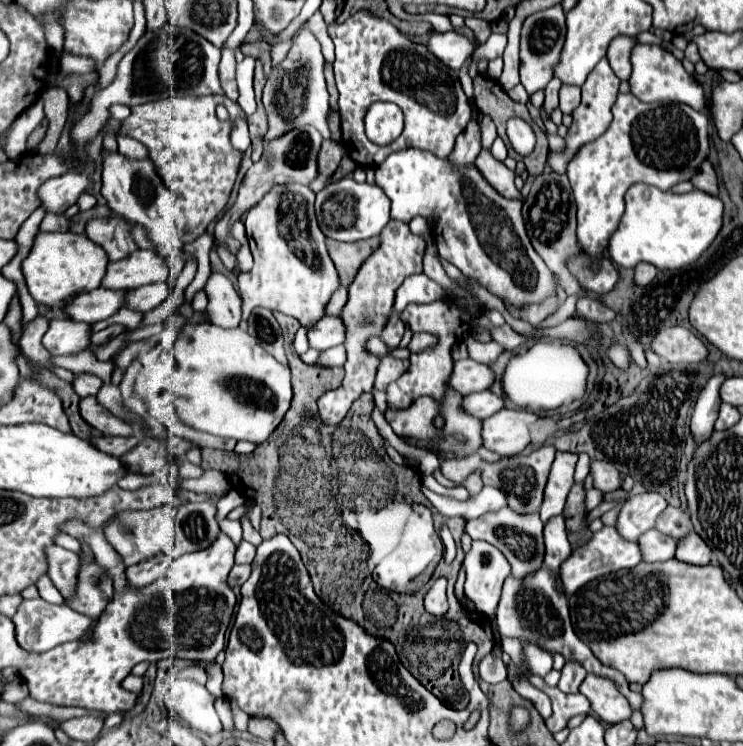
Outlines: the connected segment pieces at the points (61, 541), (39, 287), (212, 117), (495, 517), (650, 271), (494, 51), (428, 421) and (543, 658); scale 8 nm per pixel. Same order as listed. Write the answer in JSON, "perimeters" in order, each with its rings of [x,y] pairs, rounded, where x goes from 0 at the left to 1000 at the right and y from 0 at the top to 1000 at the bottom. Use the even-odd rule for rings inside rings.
{"perimeters":[[[[81,716],[81,717],[77,717],[74,721],[73,721],[73,727],[74,729],[87,735],[87,736],[92,736],[92,737],[96,737],[96,739],[106,739],[108,740],[108,729],[106,729],[106,725],[90,716]]],[[[52,310],[44,334],[31,347],[31,371],[36,379],[36,387],[42,398],[50,406],[58,406],[63,412],[82,412],[104,393],[125,390],[136,385],[136,374],[144,363],[144,339],[133,334],[125,323],[120,323],[114,315],[101,315],[96,310],[87,312],[58,312]]],[[[233,127],[209,138],[176,143],[176,154],[157,173],[157,181],[179,184],[198,197],[201,213],[206,216],[214,237],[238,261],[241,315],[246,326],[260,326],[273,310],[279,310],[308,269],[308,259],[324,221],[324,205],[311,197],[308,178],[314,168],[311,162],[322,154],[327,157],[324,143],[300,127]],[[292,141],[306,146],[308,162],[292,160]]],[[[672,682],[664,688],[653,688],[642,696],[637,696],[637,701],[631,704],[629,714],[634,717],[634,723],[645,723],[645,725],[655,725],[664,733],[669,733],[682,752],[690,760],[690,771],[693,773],[707,773],[712,765],[723,765],[731,757],[731,744],[734,744],[734,733],[731,733],[731,701],[725,696],[725,688],[715,688],[715,690],[699,690],[693,685],[682,682]]],[[[860,353],[860,355],[855,358],[852,377],[855,377],[855,382],[873,382],[873,379],[882,374],[882,369],[884,369],[884,361],[882,361],[879,355],[873,355],[873,353]]],[[[661,47],[661,50],[655,52],[655,58],[650,58],[650,60],[639,68],[639,74],[637,74],[637,84],[634,84],[634,92],[631,92],[634,103],[639,103],[639,101],[645,98],[645,95],[642,95],[642,82],[645,82],[645,79],[666,79],[674,76],[680,60],[682,60],[682,50],[680,50],[680,47]]],[[[564,532],[559,543],[553,543],[550,548],[540,548],[540,551],[521,548],[518,562],[524,564],[524,570],[534,583],[575,588],[575,586],[594,583],[583,572],[585,556],[588,556],[588,540],[580,532]]],[[[707,862],[707,878],[709,878],[709,886],[712,886],[712,897],[725,905],[725,908],[734,908],[742,894],[744,894],[744,881],[742,875],[731,873],[728,867],[717,865],[717,862]]]]}

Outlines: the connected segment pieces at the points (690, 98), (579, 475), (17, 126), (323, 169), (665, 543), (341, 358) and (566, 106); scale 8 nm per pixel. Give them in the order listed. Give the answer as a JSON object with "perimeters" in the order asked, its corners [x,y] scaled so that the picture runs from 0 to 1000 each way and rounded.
{"perimeters":[[[[857,60],[852,66],[849,74],[849,84],[852,84],[852,98],[847,106],[849,114],[849,125],[863,133],[863,135],[908,135],[908,138],[922,138],[938,149],[949,146],[949,127],[946,127],[946,117],[935,109],[933,101],[927,101],[917,82],[908,79],[898,66],[887,63],[887,60]]],[[[782,607],[777,618],[777,629],[774,629],[774,645],[785,645],[790,639],[793,623],[795,623],[795,613],[790,607]]],[[[47,135],[47,141],[42,141],[36,146],[36,151],[31,151],[20,165],[17,170],[12,173],[9,178],[9,186],[7,186],[7,205],[9,210],[26,210],[28,205],[34,205],[34,192],[36,192],[36,184],[42,181],[42,176],[55,165],[58,160],[58,135]]],[[[435,189],[435,197],[429,202],[429,235],[424,245],[419,245],[421,259],[432,256],[437,248],[445,245],[445,237],[454,229],[459,210],[462,210],[462,197],[456,197],[451,189]]],[[[876,709],[876,712],[865,714],[865,720],[860,720],[860,736],[865,741],[868,755],[906,749],[908,733],[911,733],[911,725],[906,720],[898,720],[882,709]]],[[[456,462],[456,465],[448,465],[448,468],[443,468],[443,471],[435,471],[435,473],[427,479],[424,489],[429,489],[429,492],[459,492],[464,484],[464,465]]],[[[758,114],[752,122],[752,146],[758,151],[769,151],[782,133],[782,119],[774,114]]]]}

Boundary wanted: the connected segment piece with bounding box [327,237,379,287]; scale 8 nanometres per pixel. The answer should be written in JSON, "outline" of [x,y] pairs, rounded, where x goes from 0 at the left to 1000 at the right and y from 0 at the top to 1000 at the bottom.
{"outline":[[[507,318],[478,326],[456,326],[440,320],[440,336],[445,339],[445,350],[456,366],[459,385],[467,385],[475,377],[478,366],[483,363],[489,350],[502,339],[502,334],[507,334],[507,328],[510,328]]]}

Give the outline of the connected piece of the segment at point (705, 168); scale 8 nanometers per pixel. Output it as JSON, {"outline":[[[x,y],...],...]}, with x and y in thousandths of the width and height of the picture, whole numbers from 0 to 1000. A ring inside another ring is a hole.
{"outline":[[[946,216],[941,224],[938,224],[938,229],[935,229],[935,235],[930,237],[930,245],[938,251],[938,253],[946,253],[946,256],[952,256],[954,261],[965,261],[965,235],[962,235],[962,229],[960,229],[960,224],[957,224],[957,218],[954,216]]]}

